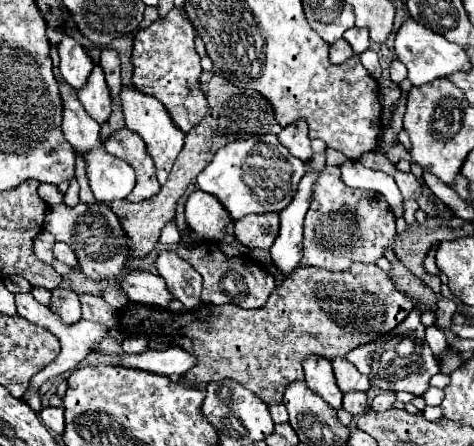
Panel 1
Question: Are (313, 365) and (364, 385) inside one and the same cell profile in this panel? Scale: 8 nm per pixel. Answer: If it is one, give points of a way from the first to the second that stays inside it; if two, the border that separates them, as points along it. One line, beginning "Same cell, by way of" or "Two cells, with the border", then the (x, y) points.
Two cells, with the border (331, 362), (333, 367), (333, 374), (336, 378), (336, 383), (338, 384), (340, 391), (342, 391), (342, 393), (345, 394)

